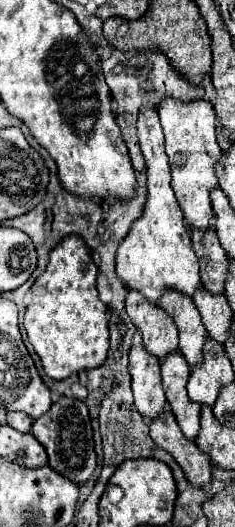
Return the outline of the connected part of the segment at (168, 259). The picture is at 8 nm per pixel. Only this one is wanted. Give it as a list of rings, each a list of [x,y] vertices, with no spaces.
[[[152,104],[140,108],[138,140],[148,170],[148,198],[142,216],[130,226],[130,232],[118,246],[116,274],[122,278],[124,286],[140,290],[152,304],[158,304],[162,290],[166,288],[176,288],[182,294],[192,296],[200,284],[200,272],[188,224],[184,222],[184,214],[180,214],[180,206],[170,186],[170,164],[164,152],[164,134],[156,106]]]

